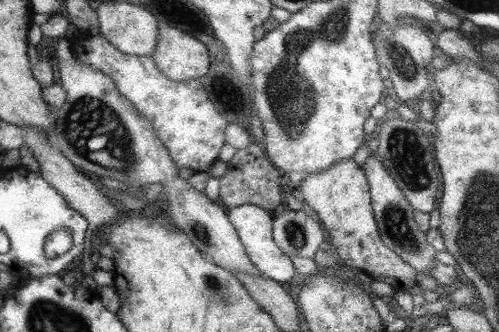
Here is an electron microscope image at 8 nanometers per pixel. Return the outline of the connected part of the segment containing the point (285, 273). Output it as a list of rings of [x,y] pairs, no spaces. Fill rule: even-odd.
[[[244,204],[229,208],[227,218],[236,230],[236,235],[257,272],[279,284],[288,282],[295,273],[295,267],[289,257],[284,255],[273,242],[271,229],[274,217],[271,213],[257,205]]]

